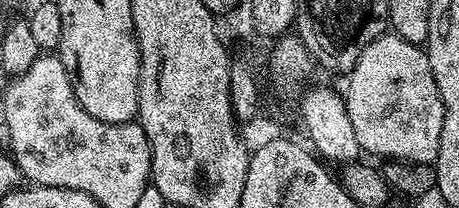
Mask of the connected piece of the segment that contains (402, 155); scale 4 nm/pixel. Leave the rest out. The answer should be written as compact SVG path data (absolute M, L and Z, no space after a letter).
M380 35L359 57L353 70L348 72L349 88L343 91L347 117L355 129L362 152L382 155L385 161L432 164L439 153L439 137L443 133L443 101L431 73L428 54L418 44L408 43L398 35Z

